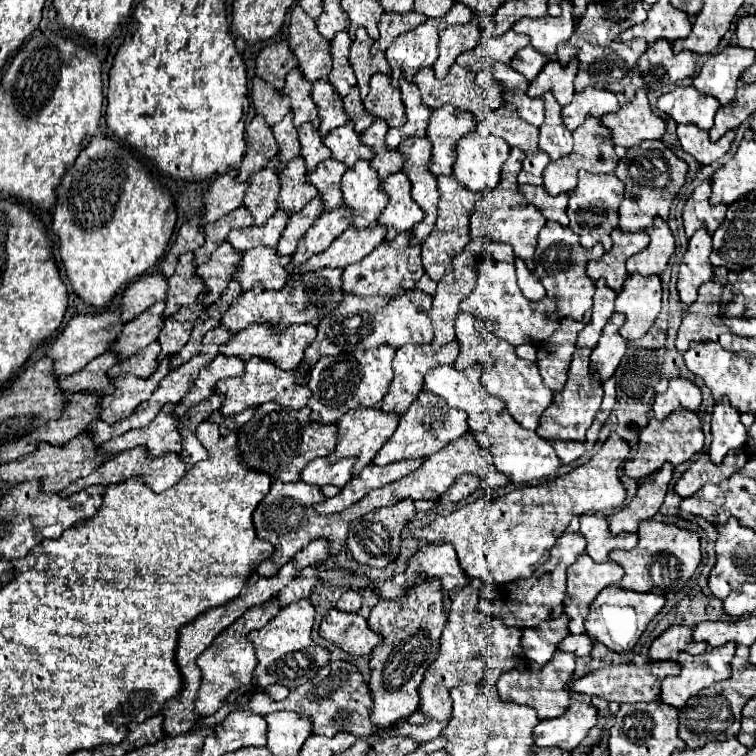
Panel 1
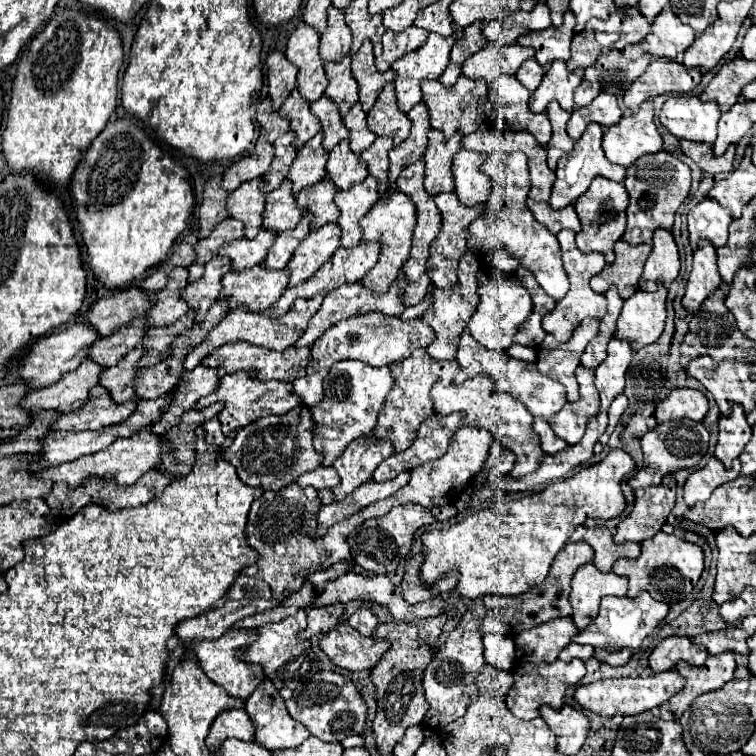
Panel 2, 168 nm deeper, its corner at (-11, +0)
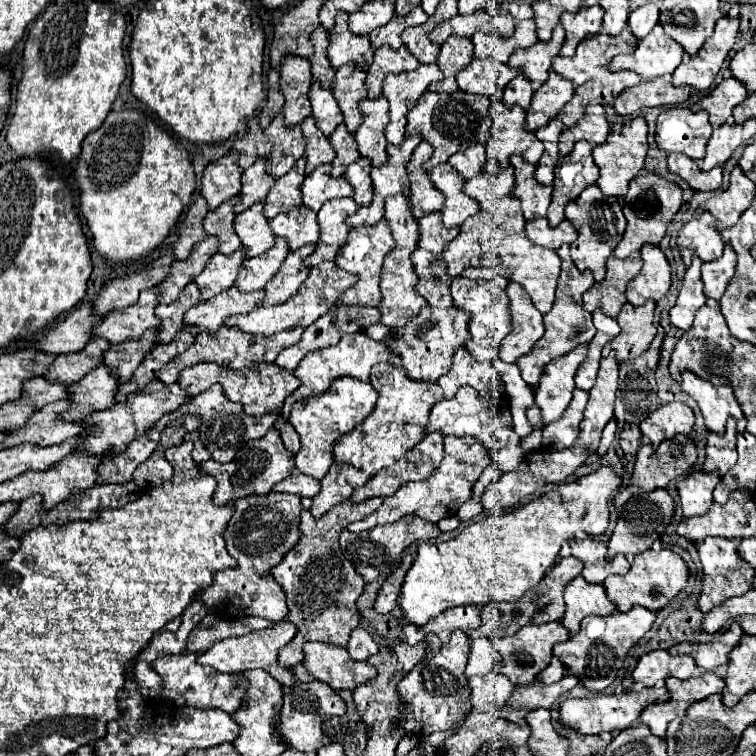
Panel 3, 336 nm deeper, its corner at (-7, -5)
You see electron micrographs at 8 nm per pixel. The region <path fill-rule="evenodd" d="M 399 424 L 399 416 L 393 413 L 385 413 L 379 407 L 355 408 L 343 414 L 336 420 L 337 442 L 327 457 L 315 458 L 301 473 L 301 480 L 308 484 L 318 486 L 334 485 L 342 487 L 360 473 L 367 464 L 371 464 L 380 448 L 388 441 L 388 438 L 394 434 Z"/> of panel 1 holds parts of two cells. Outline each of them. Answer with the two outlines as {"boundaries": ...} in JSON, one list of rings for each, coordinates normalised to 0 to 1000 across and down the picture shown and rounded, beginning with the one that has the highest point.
{"boundaries":[[[[476,538],[463,542],[459,548],[454,548],[444,556],[446,585],[437,601],[433,601],[431,608],[437,614],[443,614],[451,606],[471,607],[464,623],[464,631],[470,631],[485,614],[491,614],[503,593],[521,574],[526,561],[528,550],[525,548],[505,545],[501,538]]],[[[431,604],[417,606],[399,622],[398,635],[422,646],[438,640],[452,647],[464,634],[468,611],[468,606],[451,606],[443,614],[437,614]]]]}

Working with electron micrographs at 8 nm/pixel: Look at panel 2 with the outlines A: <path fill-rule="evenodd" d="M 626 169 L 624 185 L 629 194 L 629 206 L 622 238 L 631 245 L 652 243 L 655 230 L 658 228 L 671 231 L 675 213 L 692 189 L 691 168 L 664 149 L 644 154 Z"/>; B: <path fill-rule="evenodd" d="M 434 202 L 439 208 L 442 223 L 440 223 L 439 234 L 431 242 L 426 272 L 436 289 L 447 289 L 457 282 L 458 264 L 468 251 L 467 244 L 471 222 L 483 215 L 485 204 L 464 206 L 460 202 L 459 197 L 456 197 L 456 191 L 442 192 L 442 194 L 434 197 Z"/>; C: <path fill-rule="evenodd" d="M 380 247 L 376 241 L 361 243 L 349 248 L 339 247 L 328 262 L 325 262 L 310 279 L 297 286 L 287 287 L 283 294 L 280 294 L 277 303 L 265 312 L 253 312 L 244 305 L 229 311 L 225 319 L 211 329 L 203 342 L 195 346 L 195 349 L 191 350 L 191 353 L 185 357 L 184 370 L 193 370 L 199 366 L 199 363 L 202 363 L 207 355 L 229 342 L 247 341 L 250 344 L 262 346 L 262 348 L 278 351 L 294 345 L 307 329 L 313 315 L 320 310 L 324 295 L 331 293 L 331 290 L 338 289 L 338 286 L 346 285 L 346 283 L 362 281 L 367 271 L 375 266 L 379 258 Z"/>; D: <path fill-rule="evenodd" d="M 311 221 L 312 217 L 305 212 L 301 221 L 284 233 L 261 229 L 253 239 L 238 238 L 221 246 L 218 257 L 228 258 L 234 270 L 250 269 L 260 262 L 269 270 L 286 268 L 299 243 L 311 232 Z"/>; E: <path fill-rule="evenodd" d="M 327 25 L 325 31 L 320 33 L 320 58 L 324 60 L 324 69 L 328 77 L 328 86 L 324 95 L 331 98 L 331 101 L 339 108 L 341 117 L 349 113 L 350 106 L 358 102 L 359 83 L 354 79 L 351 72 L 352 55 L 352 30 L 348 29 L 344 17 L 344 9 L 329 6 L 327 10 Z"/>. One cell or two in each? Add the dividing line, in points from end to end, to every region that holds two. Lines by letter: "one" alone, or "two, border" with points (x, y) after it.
A: one
B: one
C: two, border (323, 295), (317, 293), (308, 298), (297, 297), (288, 312), (280, 316), (265, 313)
D: two, border (278, 233), (274, 242), (268, 248), (263, 258), (264, 261)
E: two, border (350, 53), (347, 53), (340, 60), (324, 61)

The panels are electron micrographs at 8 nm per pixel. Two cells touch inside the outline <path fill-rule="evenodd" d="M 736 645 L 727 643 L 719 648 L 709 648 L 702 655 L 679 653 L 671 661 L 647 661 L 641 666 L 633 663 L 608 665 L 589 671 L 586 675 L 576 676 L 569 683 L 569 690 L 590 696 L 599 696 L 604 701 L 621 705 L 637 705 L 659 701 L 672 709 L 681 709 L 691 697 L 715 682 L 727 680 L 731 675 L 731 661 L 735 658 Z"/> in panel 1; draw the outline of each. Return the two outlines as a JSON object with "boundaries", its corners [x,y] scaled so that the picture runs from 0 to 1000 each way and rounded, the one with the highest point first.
{"boundaries":[[[[962,851],[951,857],[938,857],[929,866],[913,866],[910,864],[898,864],[890,869],[889,874],[899,881],[898,894],[880,897],[874,903],[872,929],[889,938],[901,938],[906,929],[914,922],[946,902],[962,899],[967,893],[967,874],[972,870],[974,853]]],[[[892,874],[861,876],[848,881],[837,877],[804,880],[779,888],[775,893],[762,894],[753,903],[753,913],[780,921],[792,921],[799,927],[816,929],[821,933],[843,933],[872,927],[874,903],[880,897],[898,894],[901,884]]]]}

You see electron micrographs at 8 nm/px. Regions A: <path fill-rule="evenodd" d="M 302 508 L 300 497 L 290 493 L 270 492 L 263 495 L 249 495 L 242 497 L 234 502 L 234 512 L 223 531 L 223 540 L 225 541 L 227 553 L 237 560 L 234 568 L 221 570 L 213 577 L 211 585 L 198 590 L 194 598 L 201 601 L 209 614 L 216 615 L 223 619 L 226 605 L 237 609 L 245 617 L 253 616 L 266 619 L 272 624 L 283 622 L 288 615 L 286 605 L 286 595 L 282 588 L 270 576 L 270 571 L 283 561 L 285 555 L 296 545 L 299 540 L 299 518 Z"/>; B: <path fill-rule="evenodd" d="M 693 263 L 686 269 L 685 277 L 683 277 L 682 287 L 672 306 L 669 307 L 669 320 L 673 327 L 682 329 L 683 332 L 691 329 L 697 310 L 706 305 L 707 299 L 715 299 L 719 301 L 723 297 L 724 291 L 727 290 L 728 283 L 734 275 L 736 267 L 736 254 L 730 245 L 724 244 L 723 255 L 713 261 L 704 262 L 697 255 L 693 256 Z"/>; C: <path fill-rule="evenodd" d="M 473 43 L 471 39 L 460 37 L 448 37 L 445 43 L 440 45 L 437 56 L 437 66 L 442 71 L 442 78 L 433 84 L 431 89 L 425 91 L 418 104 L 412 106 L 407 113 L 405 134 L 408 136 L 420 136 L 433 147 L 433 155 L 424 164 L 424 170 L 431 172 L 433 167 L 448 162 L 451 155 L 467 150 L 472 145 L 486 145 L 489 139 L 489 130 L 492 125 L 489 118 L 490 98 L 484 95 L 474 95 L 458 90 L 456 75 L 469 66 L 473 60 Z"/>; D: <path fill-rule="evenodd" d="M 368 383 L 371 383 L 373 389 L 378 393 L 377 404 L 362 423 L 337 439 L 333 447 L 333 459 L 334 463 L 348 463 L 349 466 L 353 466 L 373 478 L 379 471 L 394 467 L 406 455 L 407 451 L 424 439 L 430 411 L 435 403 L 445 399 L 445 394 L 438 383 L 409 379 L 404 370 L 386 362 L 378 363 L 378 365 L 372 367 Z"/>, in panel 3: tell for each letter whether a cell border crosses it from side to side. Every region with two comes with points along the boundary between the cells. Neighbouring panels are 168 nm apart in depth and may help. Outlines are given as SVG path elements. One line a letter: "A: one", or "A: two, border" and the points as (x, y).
A: one
B: two, border (703, 261), (699, 272), (702, 281), (702, 291), (708, 297)
C: two, border (430, 89), (434, 92), (445, 93), (457, 90)
D: one

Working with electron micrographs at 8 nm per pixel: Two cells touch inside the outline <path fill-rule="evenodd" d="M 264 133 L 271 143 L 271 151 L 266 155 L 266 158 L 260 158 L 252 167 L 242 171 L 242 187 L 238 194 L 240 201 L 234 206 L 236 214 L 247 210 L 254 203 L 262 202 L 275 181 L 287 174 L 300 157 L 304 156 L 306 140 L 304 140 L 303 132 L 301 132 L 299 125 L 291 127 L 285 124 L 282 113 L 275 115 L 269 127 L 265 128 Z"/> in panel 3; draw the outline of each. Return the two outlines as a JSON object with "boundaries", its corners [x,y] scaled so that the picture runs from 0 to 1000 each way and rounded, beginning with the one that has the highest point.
{"boundaries":[[[[373,149],[364,152],[349,176],[360,193],[357,202],[352,205],[352,228],[366,238],[402,206],[405,185],[396,165],[385,168],[376,163]]],[[[344,209],[333,221],[320,226],[320,247],[315,261],[317,266],[310,272],[310,282],[315,283],[347,267],[364,243],[365,237],[352,228],[352,209]]]]}

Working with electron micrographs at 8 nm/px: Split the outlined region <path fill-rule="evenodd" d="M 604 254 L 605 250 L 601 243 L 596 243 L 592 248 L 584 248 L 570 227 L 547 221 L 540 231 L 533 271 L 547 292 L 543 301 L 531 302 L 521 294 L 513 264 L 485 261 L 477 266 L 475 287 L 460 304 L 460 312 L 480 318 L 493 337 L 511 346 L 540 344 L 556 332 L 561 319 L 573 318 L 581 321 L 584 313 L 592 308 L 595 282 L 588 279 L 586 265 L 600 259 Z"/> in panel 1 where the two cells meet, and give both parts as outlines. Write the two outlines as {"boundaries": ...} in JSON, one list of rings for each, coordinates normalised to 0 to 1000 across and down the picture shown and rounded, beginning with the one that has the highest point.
{"boundaries":[[[[724,292],[714,306],[712,325],[706,336],[708,356],[705,358],[710,370],[718,376],[725,394],[731,394],[735,405],[731,409],[730,422],[758,421],[769,425],[772,414],[784,405],[787,373],[778,369],[775,351],[800,336],[795,321],[783,328],[767,324],[766,313],[754,300],[746,300],[733,292]]],[[[642,345],[631,352],[628,380],[620,392],[608,402],[610,414],[624,415],[635,421],[652,446],[676,458],[710,456],[733,442],[742,422],[730,422],[735,399],[721,390],[718,398],[702,399],[689,389],[684,376],[681,353],[672,347]]]]}

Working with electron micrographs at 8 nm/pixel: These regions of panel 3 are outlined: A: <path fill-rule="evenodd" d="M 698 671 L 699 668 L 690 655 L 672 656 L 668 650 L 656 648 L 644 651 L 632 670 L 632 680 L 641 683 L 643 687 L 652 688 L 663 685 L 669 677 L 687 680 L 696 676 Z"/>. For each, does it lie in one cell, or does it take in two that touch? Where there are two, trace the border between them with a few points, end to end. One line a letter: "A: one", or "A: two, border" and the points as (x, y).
A: one

